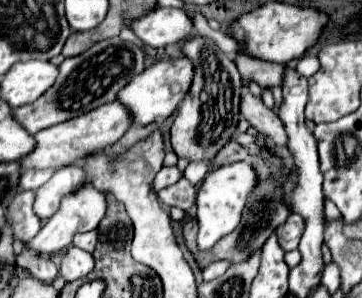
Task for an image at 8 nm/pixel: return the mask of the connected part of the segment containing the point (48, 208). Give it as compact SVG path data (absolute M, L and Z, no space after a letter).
M78 165L58 169L50 181L46 181L40 189L36 189L36 201L34 201L34 213L46 221L50 215L58 211L60 199L74 191L84 181L84 171Z

